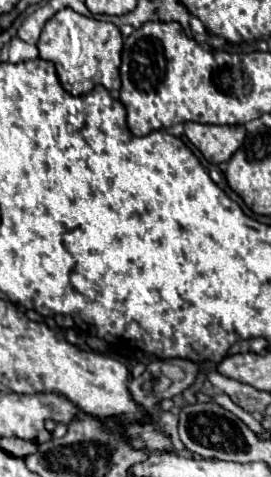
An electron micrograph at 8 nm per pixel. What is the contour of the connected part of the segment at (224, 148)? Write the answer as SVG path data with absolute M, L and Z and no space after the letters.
M186 123L184 135L188 141L204 155L212 165L228 161L234 151L242 145L246 131L242 125L204 125L204 123Z

